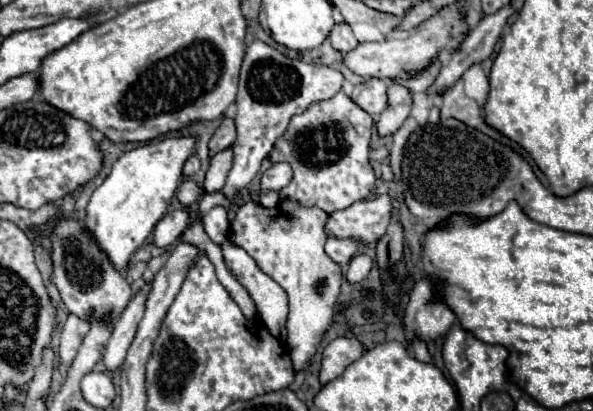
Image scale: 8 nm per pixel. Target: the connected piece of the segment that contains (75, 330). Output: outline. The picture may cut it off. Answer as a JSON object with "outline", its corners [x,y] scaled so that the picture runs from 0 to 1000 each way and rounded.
{"outline":[[[115,764],[115,779],[105,798],[105,818],[101,818],[101,842],[98,842],[98,876],[101,886],[115,891],[121,881],[121,871],[128,866],[145,808],[152,803],[152,779],[132,774],[128,764]]]}

